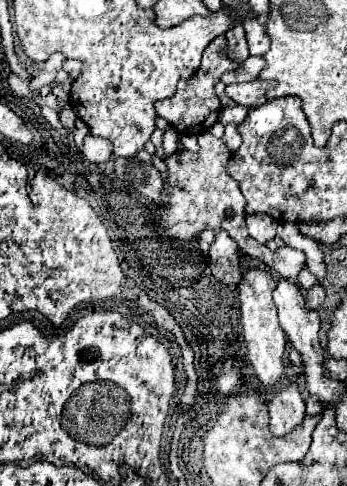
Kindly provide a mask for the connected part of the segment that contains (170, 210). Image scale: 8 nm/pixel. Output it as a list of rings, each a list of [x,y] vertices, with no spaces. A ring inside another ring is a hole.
[[[200,133],[198,135],[198,153],[182,151],[174,153],[172,157],[164,157],[170,173],[170,183],[166,187],[166,199],[162,213],[158,215],[158,221],[166,227],[166,237],[172,241],[182,241],[184,245],[190,245],[192,239],[200,235],[202,229],[226,229],[232,239],[236,239],[238,247],[264,263],[268,263],[272,269],[278,269],[282,277],[294,279],[302,271],[302,261],[304,253],[292,247],[280,247],[276,251],[270,251],[266,245],[258,245],[256,239],[252,239],[246,231],[246,199],[242,197],[242,191],[238,187],[238,181],[234,181],[226,173],[226,165],[230,161],[232,153],[227,149],[221,139],[210,133]],[[184,229],[188,229],[184,233]]]

